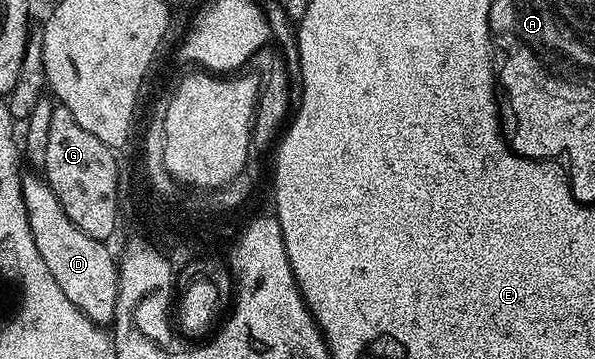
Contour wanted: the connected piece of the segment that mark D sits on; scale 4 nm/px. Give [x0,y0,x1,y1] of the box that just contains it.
[21,172,119,324]

